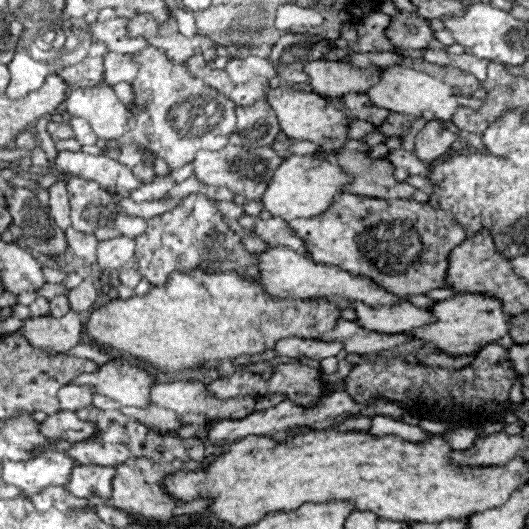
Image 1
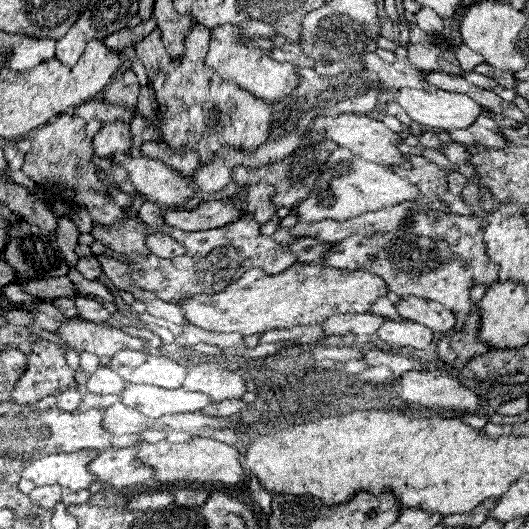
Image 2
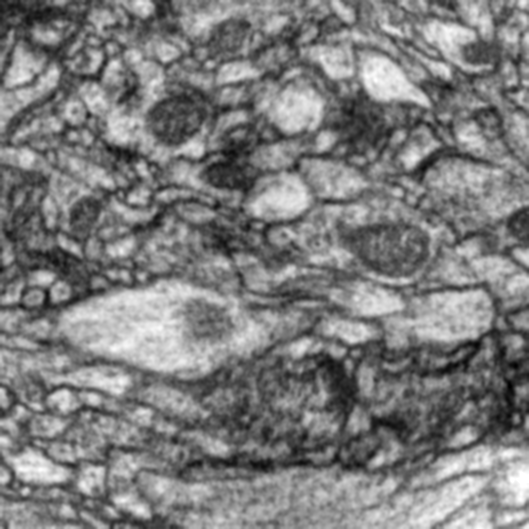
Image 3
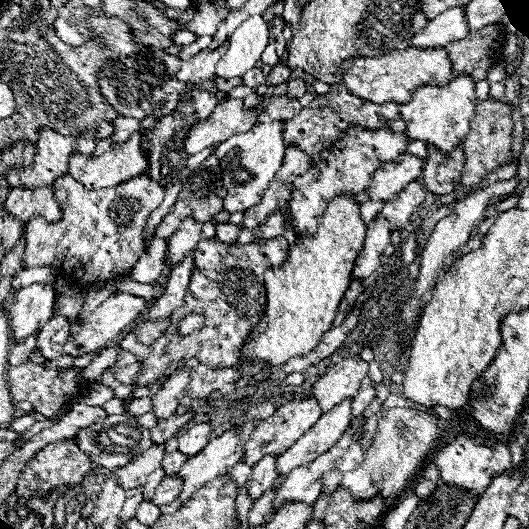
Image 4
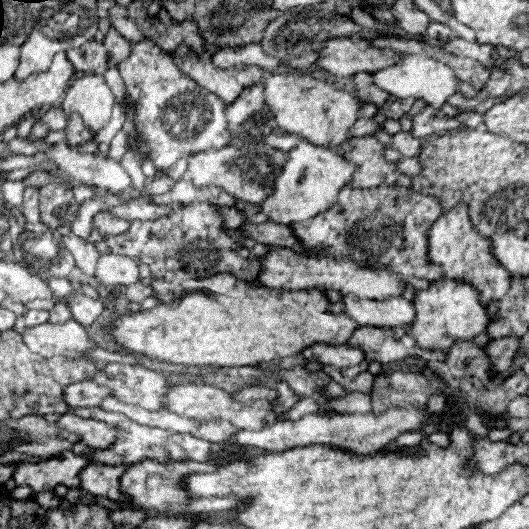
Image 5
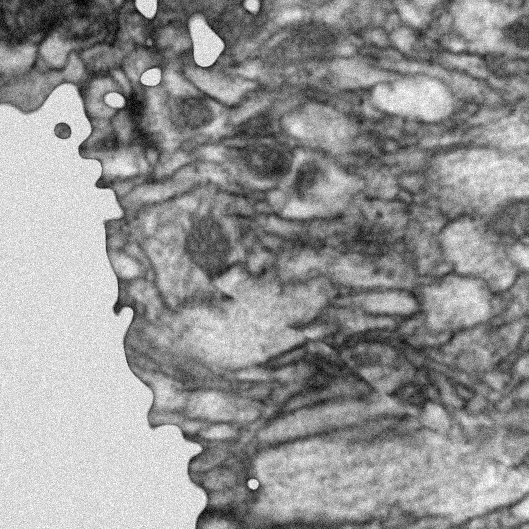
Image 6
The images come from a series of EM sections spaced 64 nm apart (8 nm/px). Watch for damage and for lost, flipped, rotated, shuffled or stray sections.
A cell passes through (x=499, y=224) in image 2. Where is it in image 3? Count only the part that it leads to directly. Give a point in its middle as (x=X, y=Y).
(x=474, y=263)

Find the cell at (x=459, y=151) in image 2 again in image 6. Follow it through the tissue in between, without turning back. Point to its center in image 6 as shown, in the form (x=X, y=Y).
(x=416, y=158)

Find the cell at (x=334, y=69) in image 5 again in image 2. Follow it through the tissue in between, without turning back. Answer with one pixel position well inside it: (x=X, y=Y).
(x=394, y=76)

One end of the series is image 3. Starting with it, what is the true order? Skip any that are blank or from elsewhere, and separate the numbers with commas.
3, 1, 5, 6, 4, 2

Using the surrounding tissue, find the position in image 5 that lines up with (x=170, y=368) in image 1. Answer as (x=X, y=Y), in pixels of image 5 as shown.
(x=175, y=374)

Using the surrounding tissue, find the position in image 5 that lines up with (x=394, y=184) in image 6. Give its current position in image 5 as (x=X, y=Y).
(x=396, y=169)

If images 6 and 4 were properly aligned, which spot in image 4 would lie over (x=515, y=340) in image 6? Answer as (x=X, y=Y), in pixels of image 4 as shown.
(x=503, y=99)

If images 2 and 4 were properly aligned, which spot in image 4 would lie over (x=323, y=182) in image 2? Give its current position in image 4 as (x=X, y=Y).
(x=234, y=167)

